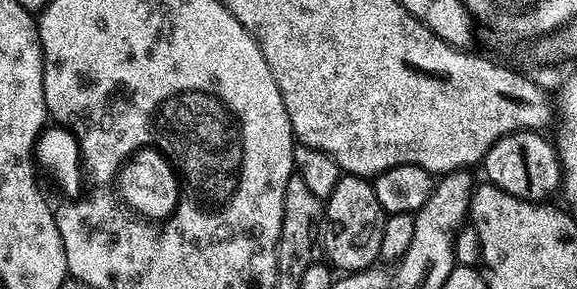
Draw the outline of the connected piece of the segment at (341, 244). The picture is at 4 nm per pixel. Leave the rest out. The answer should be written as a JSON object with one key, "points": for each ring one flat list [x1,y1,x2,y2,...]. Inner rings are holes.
{"points":[[343,173,336,188,332,188,332,196,325,199,325,204,325,261,338,272,357,272,375,265,380,258,380,240,384,240,384,224,388,215,380,200,376,200,373,181,359,174]]}

